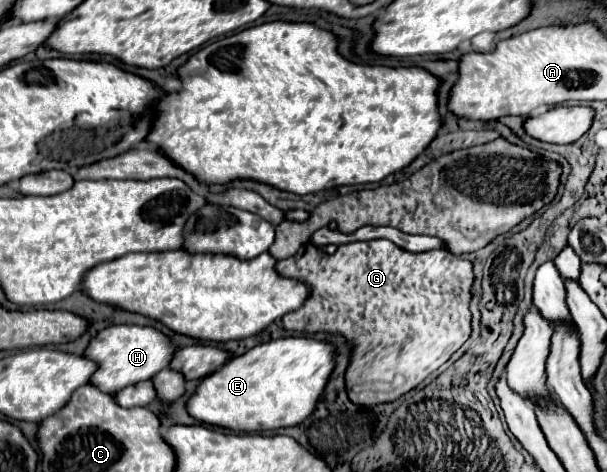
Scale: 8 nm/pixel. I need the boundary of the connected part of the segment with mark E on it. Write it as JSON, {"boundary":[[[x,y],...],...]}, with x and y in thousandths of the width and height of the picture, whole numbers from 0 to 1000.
{"boundary":[[[463,714],[427,727],[338,799],[311,841],[308,875],[334,900],[400,917],[483,905],[509,883],[516,850],[529,841],[529,820],[535,820],[552,773],[549,761],[552,739],[542,727],[506,714]]]}

